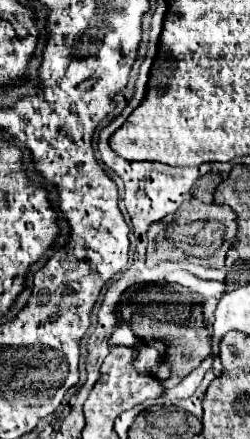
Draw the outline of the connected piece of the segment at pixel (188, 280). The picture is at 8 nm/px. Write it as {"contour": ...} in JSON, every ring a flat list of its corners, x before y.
{"contour":[[187,271,173,273,173,283,179,283,179,285,187,287,189,291,201,295,203,301,207,301,211,297,219,297,219,295,225,293,225,285,221,281,203,281,203,279,197,279,197,277,189,275]]}

